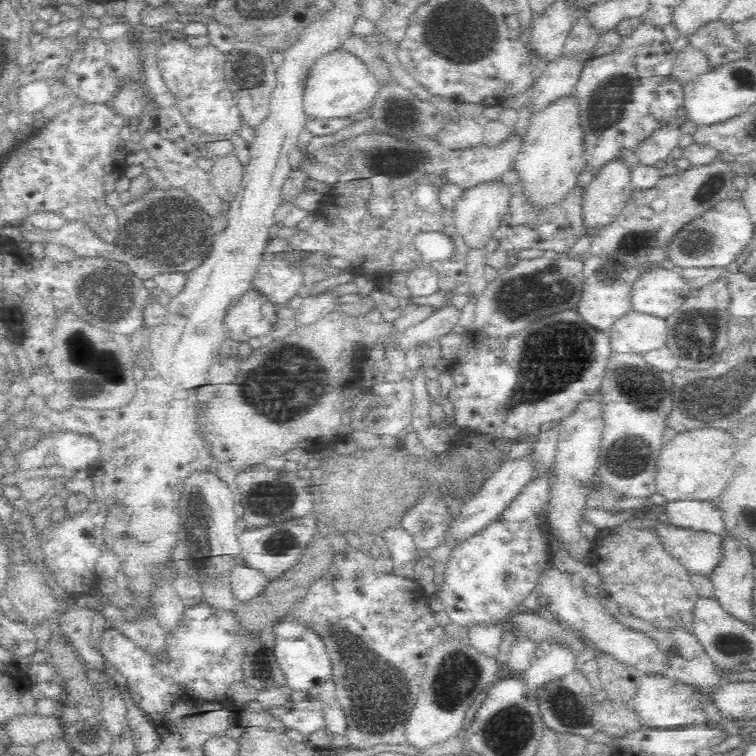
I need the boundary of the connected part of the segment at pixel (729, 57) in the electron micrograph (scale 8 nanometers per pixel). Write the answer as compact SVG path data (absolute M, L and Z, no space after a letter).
M718 20L702 29L689 43L707 55L710 68L748 56L750 49L735 36L731 25Z

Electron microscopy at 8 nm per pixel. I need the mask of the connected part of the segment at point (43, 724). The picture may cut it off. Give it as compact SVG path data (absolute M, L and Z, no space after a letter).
M35 714L28 718L18 718L8 724L5 737L10 736L18 744L38 744L42 740L50 740L50 737L62 737L61 726L63 722L58 716L50 718L38 718Z

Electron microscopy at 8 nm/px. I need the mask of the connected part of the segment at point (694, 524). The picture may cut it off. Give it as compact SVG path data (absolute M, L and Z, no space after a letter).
M682 500L667 503L662 510L673 526L720 536L725 529L721 511L710 502Z

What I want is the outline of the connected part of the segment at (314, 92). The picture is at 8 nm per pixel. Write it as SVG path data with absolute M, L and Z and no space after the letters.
M340 50L316 62L306 80L305 88L303 110L307 120L308 118L348 118L372 106L380 90L380 84L368 76L366 68L358 58Z

